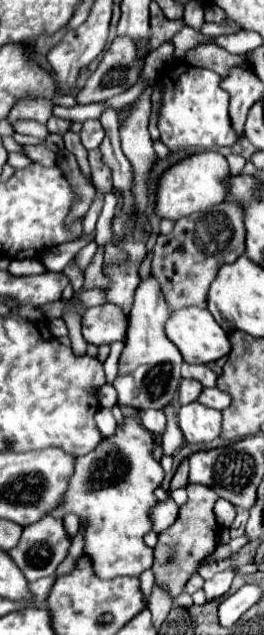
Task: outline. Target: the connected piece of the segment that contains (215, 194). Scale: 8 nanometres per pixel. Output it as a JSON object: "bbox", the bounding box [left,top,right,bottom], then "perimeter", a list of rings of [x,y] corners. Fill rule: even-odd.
{"bbox":[155,152,229,222],"perimeter":[[[199,152],[193,156],[187,156],[179,160],[177,164],[169,166],[157,180],[157,200],[155,200],[155,214],[159,218],[169,218],[177,222],[179,218],[207,210],[209,206],[215,206],[227,198],[227,188],[221,182],[223,176],[229,174],[229,166],[225,156],[217,152]]]}

